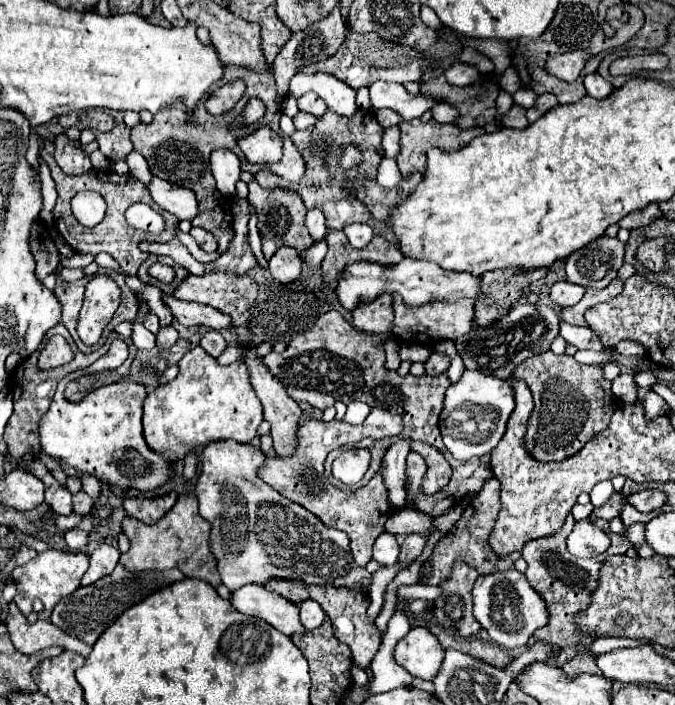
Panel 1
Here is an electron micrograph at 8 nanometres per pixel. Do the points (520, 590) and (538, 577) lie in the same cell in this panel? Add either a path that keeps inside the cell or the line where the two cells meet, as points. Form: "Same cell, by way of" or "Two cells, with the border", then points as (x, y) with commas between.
Two cells, with the border (525, 574), (530, 586), (534, 588), (539, 597), (542, 597), (546, 603), (548, 613), (548, 623), (542, 629), (536, 630), (533, 636)

